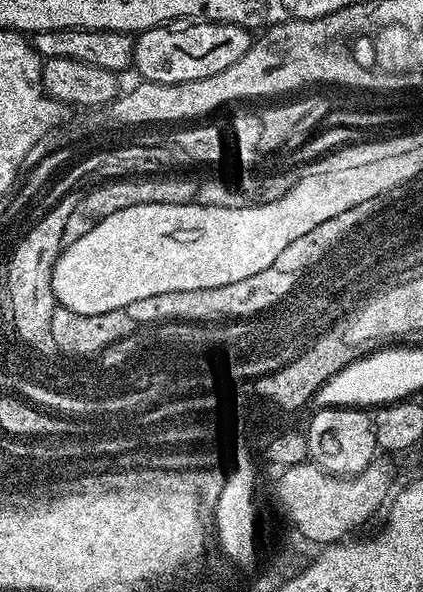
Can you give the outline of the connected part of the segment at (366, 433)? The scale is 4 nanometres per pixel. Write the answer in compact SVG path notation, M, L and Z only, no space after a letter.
M319 407L305 426L307 454L329 475L350 477L376 462L375 425L372 416L358 407Z

